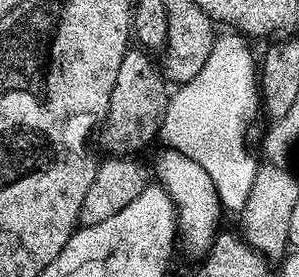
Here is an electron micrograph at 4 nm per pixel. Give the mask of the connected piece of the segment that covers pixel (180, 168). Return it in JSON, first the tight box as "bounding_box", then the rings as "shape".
{"bounding_box":[152,148,224,259],"shape":[[[163,148],[162,154],[154,161],[152,173],[156,176],[157,184],[165,189],[166,194],[172,199],[174,211],[178,215],[178,236],[180,249],[186,253],[191,253],[195,259],[206,256],[210,249],[210,244],[214,241],[219,232],[218,220],[224,217],[224,210],[218,201],[218,192],[214,190],[212,178],[208,176],[208,171],[200,167],[198,163],[192,163],[186,155],[180,155],[180,151]]]}

